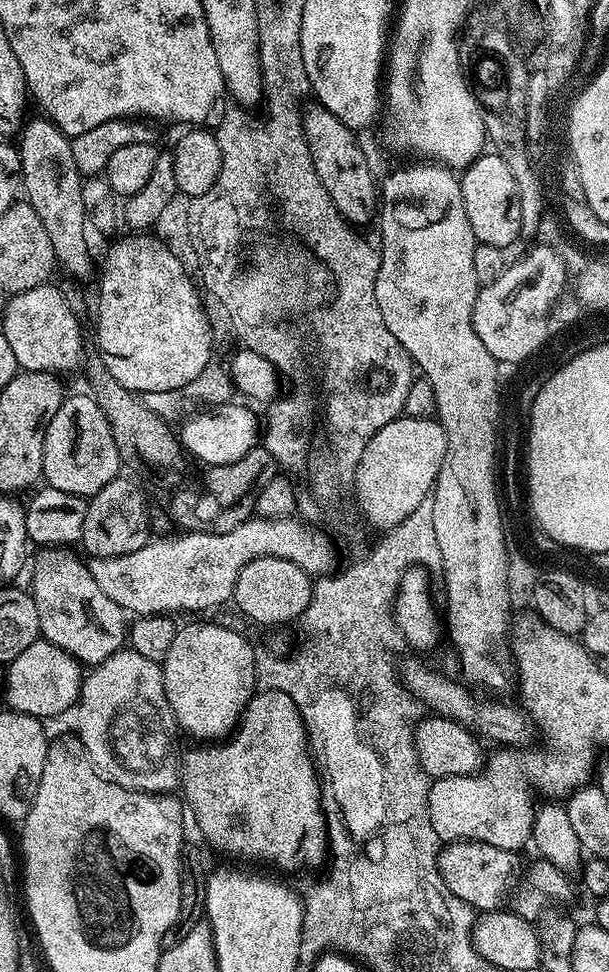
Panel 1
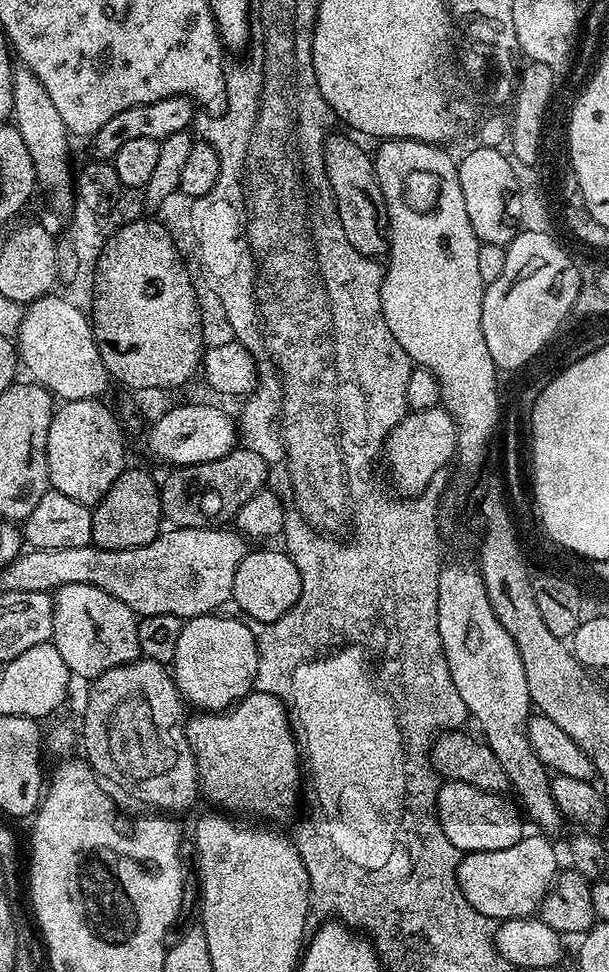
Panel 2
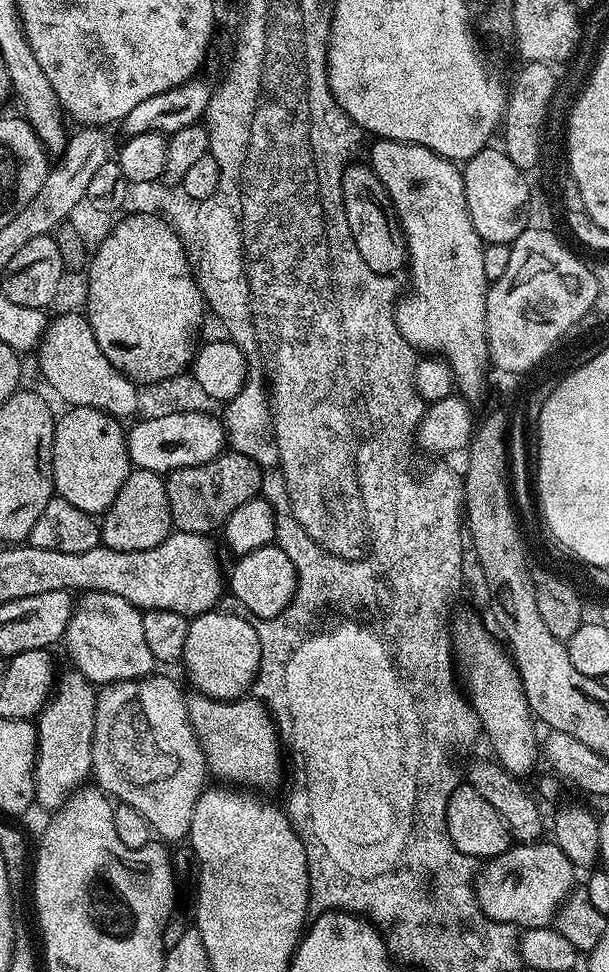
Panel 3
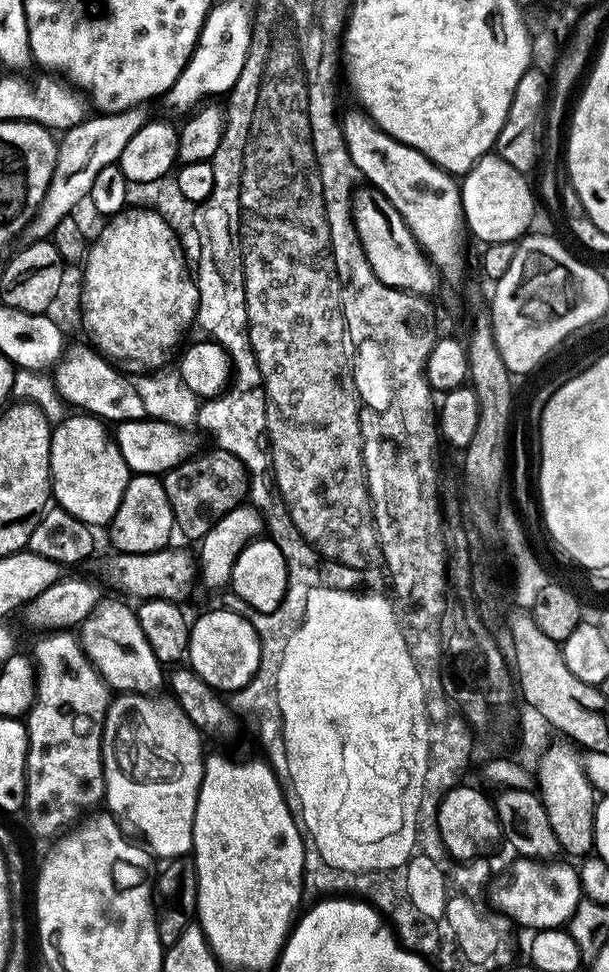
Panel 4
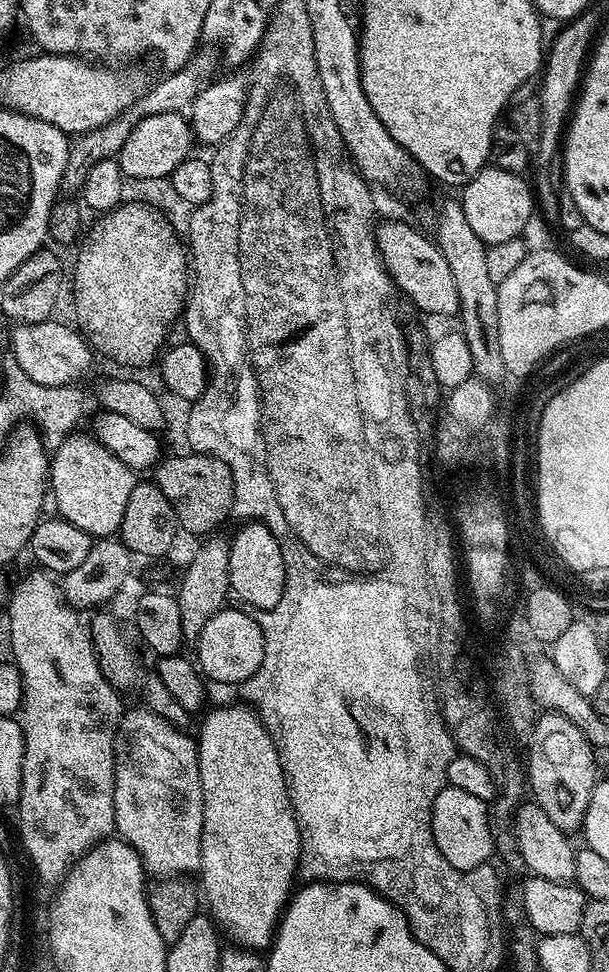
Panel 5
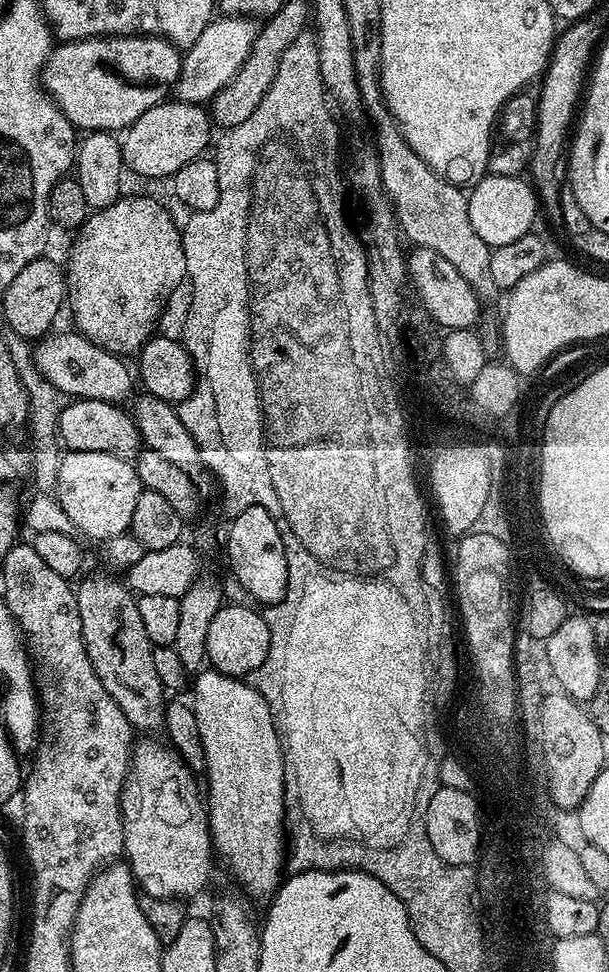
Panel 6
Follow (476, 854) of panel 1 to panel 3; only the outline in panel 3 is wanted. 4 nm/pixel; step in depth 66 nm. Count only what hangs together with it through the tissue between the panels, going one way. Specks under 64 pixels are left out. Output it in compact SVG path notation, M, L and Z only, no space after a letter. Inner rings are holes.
M516 842L502 854L491 857L488 864L479 869L474 877L474 891L480 908L492 920L499 924L510 924L520 930L529 928L546 928L553 923L556 911L560 909L560 903L566 899L574 887L572 875L574 869L570 858L562 854L562 850L555 842Z

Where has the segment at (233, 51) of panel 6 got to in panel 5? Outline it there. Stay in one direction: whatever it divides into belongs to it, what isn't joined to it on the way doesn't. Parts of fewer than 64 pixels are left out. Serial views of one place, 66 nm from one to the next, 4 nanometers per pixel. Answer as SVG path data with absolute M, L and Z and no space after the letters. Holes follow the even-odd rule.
M193 55L188 61L188 65L179 68L177 72L168 72L165 80L160 80L151 85L144 96L134 102L134 106L129 108L118 118L114 118L110 122L106 122L106 126L94 128L89 132L77 135L74 143L68 150L68 161L64 170L63 187L83 189L84 179L90 170L92 164L97 164L100 160L106 160L115 157L121 146L126 142L126 138L130 138L130 130L134 130L136 123L142 118L146 118L150 114L166 114L167 112L183 113L185 110L191 109L192 103L196 95L205 88L213 79L212 60L208 56Z

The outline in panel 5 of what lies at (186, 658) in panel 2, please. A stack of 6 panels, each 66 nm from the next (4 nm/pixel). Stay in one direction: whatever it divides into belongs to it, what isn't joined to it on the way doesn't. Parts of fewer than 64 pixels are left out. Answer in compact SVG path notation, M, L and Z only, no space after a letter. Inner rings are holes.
M232 607L221 608L218 614L210 618L210 622L206 622L202 634L194 641L194 648L196 648L195 659L198 661L199 671L209 681L212 679L220 684L239 686L252 677L254 670L258 670L262 662L264 635L251 611Z

